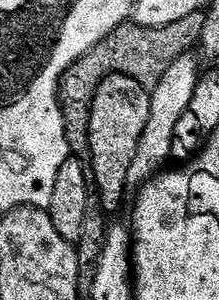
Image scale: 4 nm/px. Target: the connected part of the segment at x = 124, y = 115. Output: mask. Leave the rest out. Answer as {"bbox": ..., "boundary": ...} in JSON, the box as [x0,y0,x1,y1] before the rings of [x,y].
{"bbox":[90,74,152,212],"boundary":[[[111,74],[98,84],[98,92],[94,92],[94,104],[90,112],[90,161],[92,163],[91,181],[94,190],[100,193],[99,209],[105,212],[116,210],[124,202],[124,194],[129,193],[128,173],[134,160],[134,152],[138,152],[138,144],[142,140],[142,132],[146,132],[146,120],[150,120],[150,104],[152,95],[149,87],[138,84],[125,74]]]}

